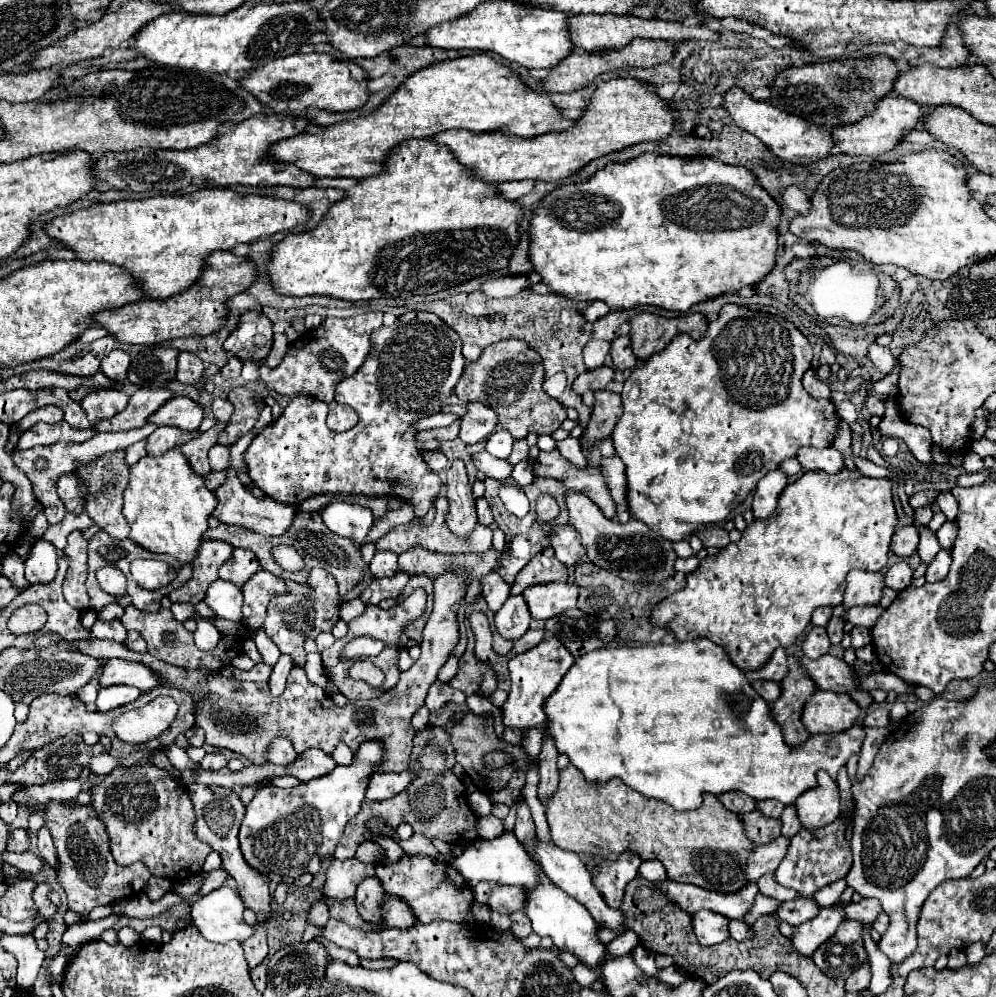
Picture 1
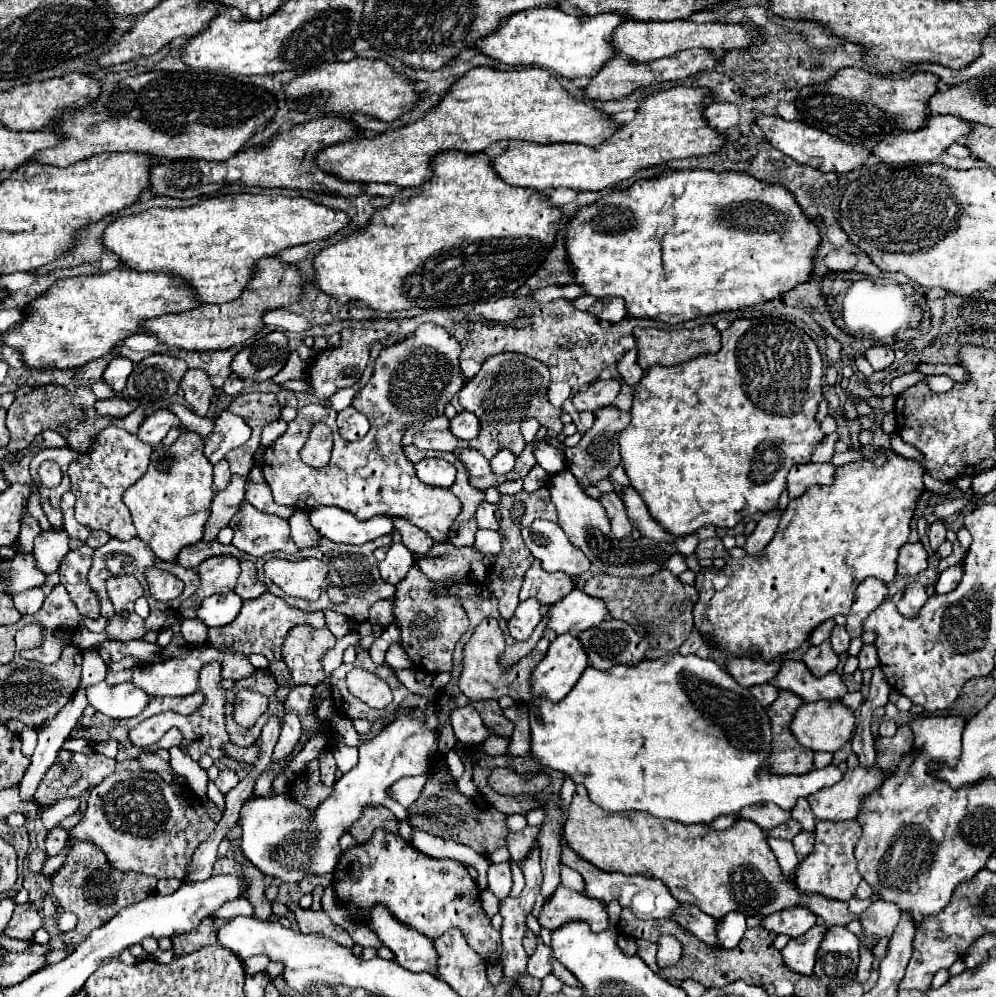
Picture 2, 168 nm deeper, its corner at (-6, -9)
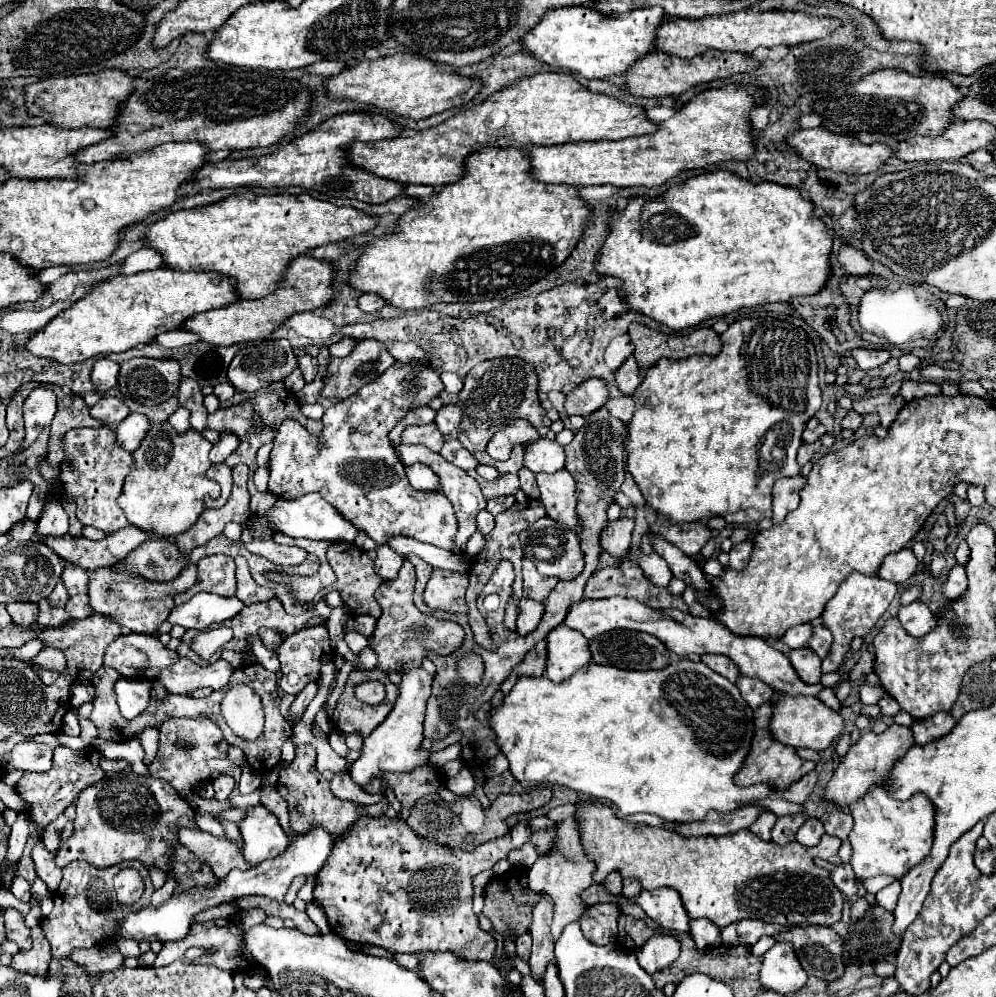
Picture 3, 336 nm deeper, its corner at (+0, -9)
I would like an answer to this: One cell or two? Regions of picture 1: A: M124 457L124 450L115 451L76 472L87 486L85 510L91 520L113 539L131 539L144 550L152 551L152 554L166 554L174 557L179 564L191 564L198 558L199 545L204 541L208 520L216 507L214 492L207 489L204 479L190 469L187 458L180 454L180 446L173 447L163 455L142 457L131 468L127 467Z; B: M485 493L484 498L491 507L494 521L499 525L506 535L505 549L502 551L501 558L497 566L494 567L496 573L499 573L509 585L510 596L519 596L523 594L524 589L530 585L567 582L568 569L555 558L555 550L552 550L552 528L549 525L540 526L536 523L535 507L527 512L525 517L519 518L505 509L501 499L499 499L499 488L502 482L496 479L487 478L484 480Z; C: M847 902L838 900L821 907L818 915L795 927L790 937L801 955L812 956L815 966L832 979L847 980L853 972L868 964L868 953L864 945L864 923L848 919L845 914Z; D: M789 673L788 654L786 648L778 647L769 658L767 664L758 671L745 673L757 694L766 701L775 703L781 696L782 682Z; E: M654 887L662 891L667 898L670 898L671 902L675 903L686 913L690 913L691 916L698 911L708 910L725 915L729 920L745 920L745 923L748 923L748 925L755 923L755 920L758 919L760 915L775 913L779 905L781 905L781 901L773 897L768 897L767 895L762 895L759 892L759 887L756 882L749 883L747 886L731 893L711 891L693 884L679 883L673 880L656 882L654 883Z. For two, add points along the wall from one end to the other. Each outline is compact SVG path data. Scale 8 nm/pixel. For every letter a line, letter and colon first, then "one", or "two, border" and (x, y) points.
A: two, border (130, 468), (128, 483), (123, 492), (121, 508), (124, 519), (129, 527), (128, 538)
B: two, border (550, 547), (547, 546), (535, 554), (516, 573), (512, 584)
C: two, border (847, 918), (829, 938), (812, 955)
D: two, border (751, 681), (767, 679), (781, 682)
E: two, border (759, 892), (754, 897), (745, 920)

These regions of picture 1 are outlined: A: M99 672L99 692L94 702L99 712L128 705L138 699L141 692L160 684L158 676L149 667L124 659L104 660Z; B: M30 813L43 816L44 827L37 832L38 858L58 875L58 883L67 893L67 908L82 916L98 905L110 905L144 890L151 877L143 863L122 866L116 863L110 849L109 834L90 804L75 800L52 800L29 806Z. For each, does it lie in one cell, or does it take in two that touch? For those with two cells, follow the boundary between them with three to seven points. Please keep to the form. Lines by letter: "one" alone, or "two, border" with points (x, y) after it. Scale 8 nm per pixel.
A: two, border (99, 688), (122, 684), (135, 686), (141, 691)
B: two, border (44, 825), (54, 844), (59, 865), (58, 872)

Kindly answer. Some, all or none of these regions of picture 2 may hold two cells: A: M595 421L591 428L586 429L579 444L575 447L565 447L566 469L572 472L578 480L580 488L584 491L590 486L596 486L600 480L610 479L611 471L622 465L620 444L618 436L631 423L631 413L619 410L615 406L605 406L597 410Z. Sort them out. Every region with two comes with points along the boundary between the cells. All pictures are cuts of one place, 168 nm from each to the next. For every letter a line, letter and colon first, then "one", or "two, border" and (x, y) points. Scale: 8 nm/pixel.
A: one

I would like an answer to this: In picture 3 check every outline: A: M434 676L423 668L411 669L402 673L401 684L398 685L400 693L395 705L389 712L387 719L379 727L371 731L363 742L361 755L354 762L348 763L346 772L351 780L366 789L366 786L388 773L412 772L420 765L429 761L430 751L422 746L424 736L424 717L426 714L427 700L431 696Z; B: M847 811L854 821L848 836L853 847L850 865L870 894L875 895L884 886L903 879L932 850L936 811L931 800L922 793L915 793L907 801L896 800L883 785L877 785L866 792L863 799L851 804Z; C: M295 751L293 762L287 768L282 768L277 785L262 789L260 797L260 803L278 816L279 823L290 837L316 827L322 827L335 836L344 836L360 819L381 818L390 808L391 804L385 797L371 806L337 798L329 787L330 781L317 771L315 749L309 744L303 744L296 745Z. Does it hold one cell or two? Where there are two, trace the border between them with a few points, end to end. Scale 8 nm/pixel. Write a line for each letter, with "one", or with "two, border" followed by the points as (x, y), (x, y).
A: one
B: two, border (897, 879), (879, 874), (862, 880)
C: two, border (276, 786), (286, 802), (288, 824), (295, 834)

